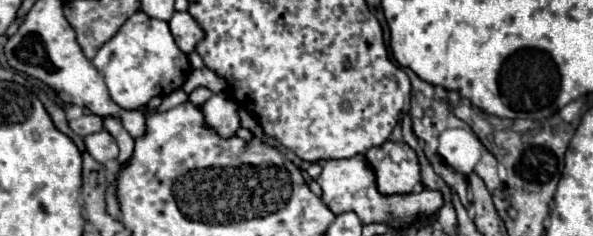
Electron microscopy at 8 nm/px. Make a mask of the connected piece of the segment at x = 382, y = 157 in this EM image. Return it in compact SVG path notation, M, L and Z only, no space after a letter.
M384 142L382 146L374 146L366 152L366 158L376 172L376 184L382 194L408 194L420 182L420 162L416 152L402 144L406 150L406 158L394 162L390 150L396 142Z

